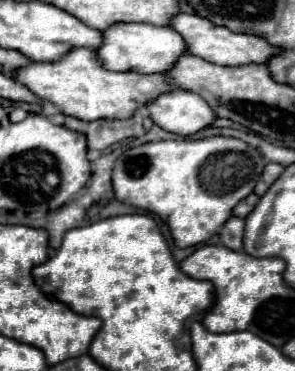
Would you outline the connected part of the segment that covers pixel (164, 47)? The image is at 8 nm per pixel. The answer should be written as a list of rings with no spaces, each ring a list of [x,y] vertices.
[[[117,23],[103,33],[105,41],[97,49],[103,67],[111,71],[133,71],[133,73],[167,73],[185,55],[185,41],[175,29],[153,27],[145,23]]]

